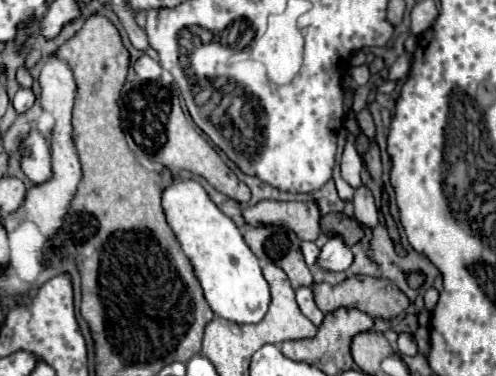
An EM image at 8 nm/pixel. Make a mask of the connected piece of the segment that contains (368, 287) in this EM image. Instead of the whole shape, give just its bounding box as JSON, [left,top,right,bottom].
[312,275,408,319]

